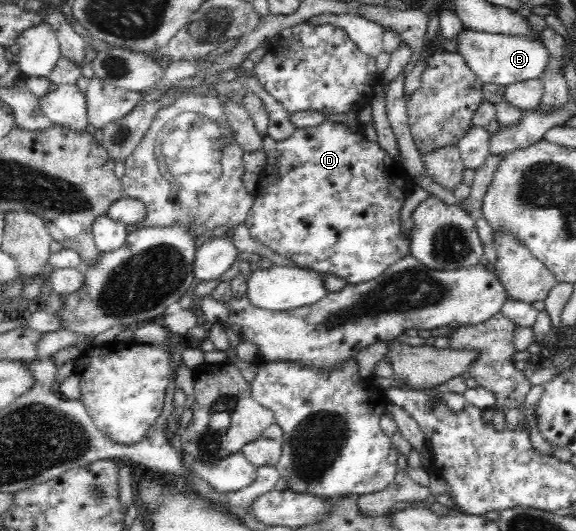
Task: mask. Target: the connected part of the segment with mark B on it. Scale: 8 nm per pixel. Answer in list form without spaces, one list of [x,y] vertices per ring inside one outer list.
[[[464,27],[454,39],[446,40],[454,42],[455,52],[466,60],[468,68],[483,85],[506,87],[518,82],[539,79],[549,62],[549,53],[544,44],[532,38],[486,33]]]

